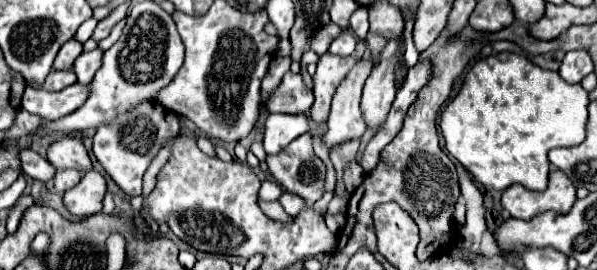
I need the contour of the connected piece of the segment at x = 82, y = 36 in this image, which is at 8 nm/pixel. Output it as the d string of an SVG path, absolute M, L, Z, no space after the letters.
M89 18L79 30L77 30L77 34L75 34L75 40L77 42L87 42L89 38L91 38L91 34L93 34L93 30L95 30L95 26L97 26L97 20L95 18Z

